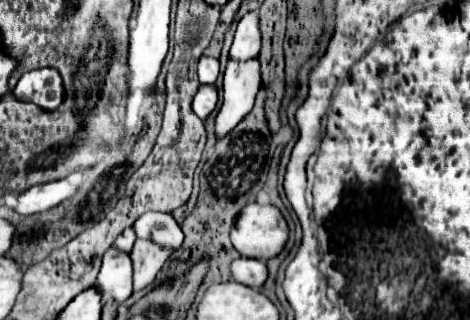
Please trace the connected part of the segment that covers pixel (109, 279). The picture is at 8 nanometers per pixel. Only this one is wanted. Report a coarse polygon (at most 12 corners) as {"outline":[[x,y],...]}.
{"outline":[[111,247],[97,287],[123,303],[133,293],[129,253]]}

